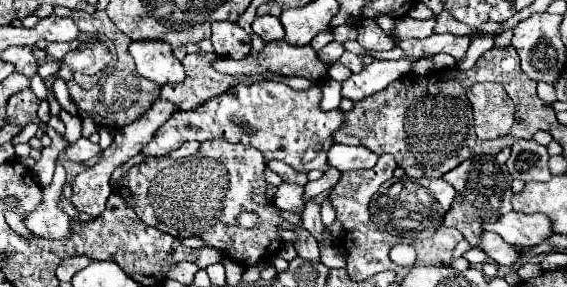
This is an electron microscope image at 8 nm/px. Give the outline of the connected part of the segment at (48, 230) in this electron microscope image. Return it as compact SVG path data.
M56 158L56 170L50 186L42 188L42 202L26 216L26 228L40 238L64 238L70 236L72 218L66 216L58 208L58 200L62 196L62 186L66 182L66 170L62 160Z

